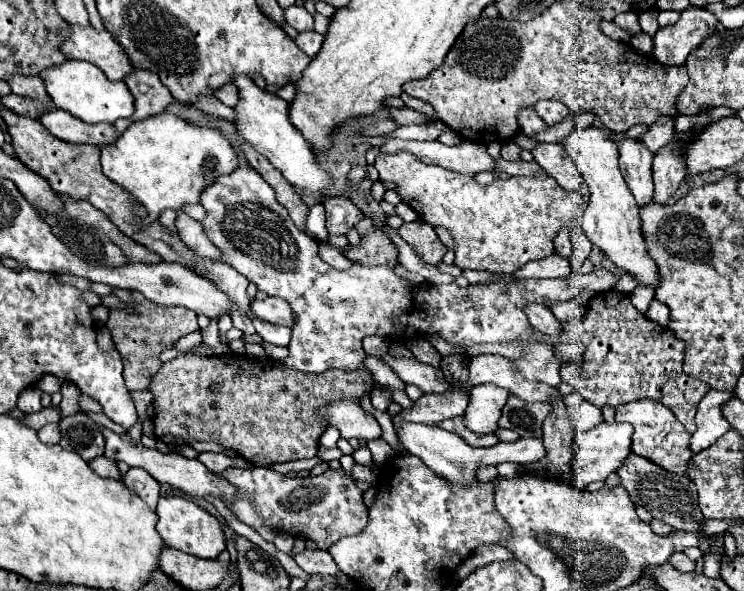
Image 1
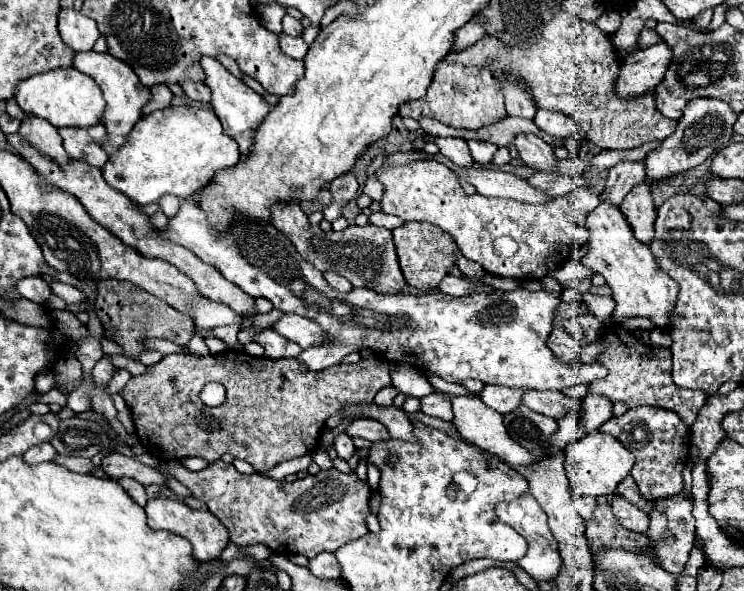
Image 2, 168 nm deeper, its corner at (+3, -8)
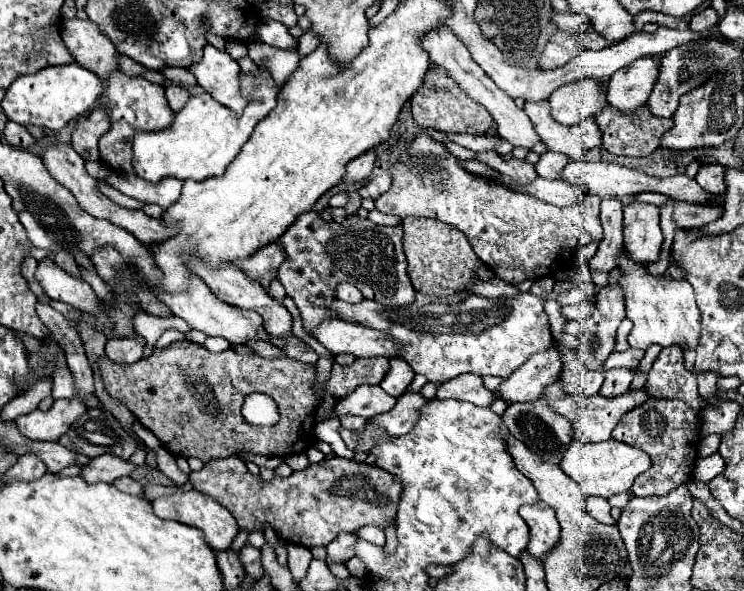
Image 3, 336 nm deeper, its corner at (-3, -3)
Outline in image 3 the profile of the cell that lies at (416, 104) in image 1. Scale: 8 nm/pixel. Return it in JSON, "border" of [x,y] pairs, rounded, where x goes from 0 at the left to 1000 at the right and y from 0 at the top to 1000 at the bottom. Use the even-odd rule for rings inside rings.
{"border":[[[737,168],[704,176],[704,188],[718,212],[726,239],[745,259],[763,262],[766,272],[780,272],[796,249],[809,245],[809,225],[798,201],[785,201],[777,212],[750,212],[739,195]]]}

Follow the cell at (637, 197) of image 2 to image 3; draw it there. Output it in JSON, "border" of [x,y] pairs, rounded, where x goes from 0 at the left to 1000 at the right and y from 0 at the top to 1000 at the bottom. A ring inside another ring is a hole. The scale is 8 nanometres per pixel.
{"border":[[[855,340],[847,343],[839,354],[839,425],[860,448],[882,445],[890,408],[884,350]]]}

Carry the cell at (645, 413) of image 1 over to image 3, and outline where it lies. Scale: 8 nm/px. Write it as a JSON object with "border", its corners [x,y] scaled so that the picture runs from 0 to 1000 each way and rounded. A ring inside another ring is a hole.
{"border":[[[874,675],[855,689],[852,695],[844,695],[831,723],[823,729],[823,739],[828,746],[852,753],[874,770],[876,790],[860,804],[849,821],[849,838],[855,841],[871,841],[871,838],[898,838],[906,831],[906,824],[922,817],[930,807],[935,777],[938,777],[938,756],[941,756],[941,729],[938,729],[938,695],[922,685],[914,675]]]}

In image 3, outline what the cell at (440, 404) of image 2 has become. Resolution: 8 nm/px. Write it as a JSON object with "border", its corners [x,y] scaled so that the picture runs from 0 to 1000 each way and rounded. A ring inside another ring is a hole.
{"border":[[[618,635],[616,641],[605,641],[591,651],[589,675],[616,675],[632,679],[642,689],[659,689],[667,672],[651,655],[645,635]]]}

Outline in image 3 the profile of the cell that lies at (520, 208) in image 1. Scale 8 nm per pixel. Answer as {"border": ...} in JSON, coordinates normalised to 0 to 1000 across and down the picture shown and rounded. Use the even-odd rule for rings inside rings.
{"border":[[[565,225],[548,245],[548,252],[524,283],[524,296],[527,296],[527,316],[505,337],[508,357],[532,364],[538,371],[551,364],[578,367],[618,387],[629,401],[645,442],[656,455],[661,455],[667,469],[672,469],[685,482],[696,482],[704,472],[723,472],[723,469],[745,465],[750,459],[769,455],[772,445],[777,442],[774,415],[780,398],[790,391],[796,401],[809,401],[809,381],[804,367],[806,340],[798,330],[788,330],[777,347],[769,347],[769,350],[745,350],[726,337],[718,337],[715,330],[685,323],[685,316],[675,316],[675,310],[664,303],[651,303],[645,296],[629,293],[624,283],[618,283],[616,269],[599,252],[597,242],[581,235],[573,225]]]}

